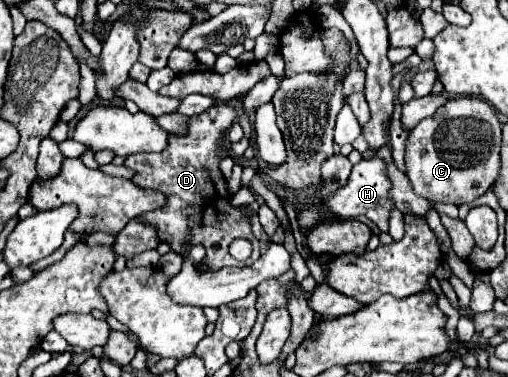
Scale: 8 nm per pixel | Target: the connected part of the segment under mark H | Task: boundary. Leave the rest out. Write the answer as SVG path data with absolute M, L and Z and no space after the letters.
M378 156L354 164L348 184L344 188L340 188L336 194L332 194L332 202L328 202L330 206L308 206L306 204L304 210L298 214L298 224L302 228L312 228L316 222L322 222L324 218L332 218L334 214L346 216L346 218L348 216L350 218L366 216L380 232L388 232L388 220L390 220L390 212L394 210L394 202L390 200L392 182L390 182L384 166L386 166L386 162Z

